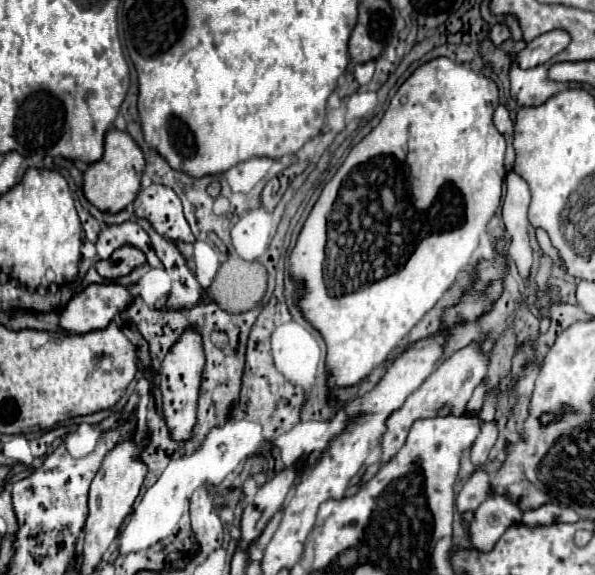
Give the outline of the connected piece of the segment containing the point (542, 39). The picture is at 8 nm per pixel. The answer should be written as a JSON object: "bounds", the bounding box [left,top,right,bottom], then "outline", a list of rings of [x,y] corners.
{"bounds":[516,30,570,68],"outline":[[[550,30],[532,42],[516,56],[516,62],[522,68],[534,68],[538,64],[548,62],[554,54],[562,52],[570,44],[570,34],[566,30]]]}

